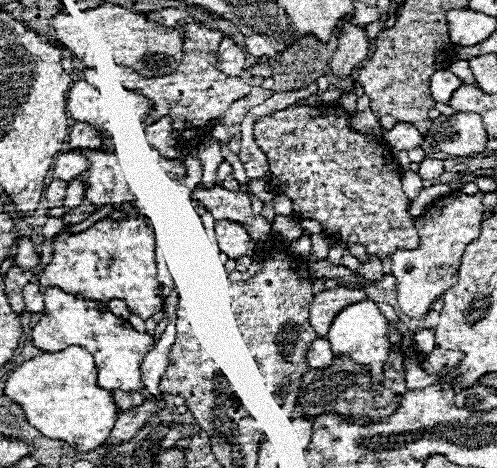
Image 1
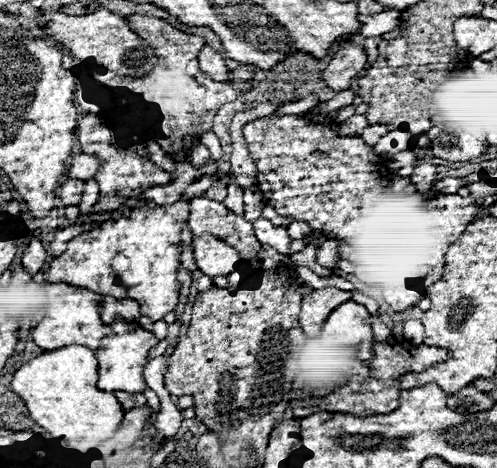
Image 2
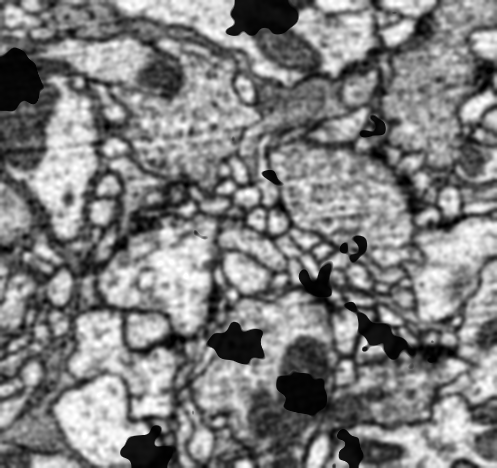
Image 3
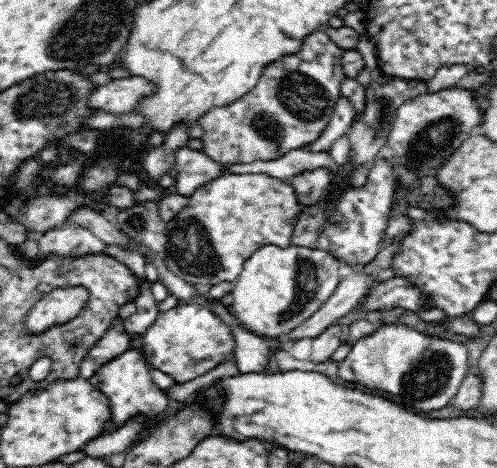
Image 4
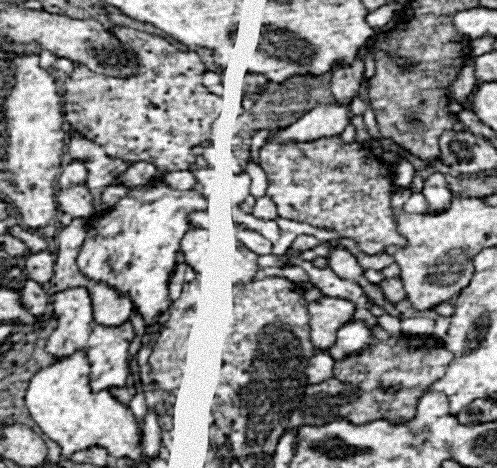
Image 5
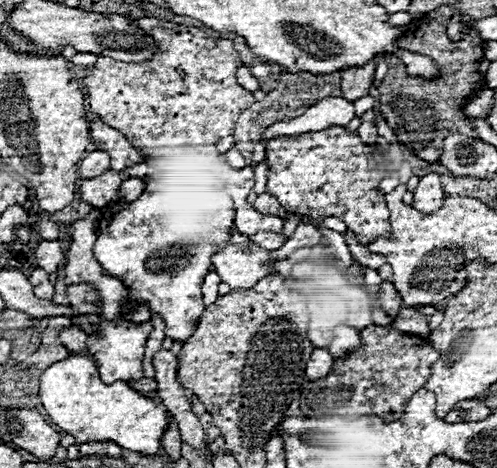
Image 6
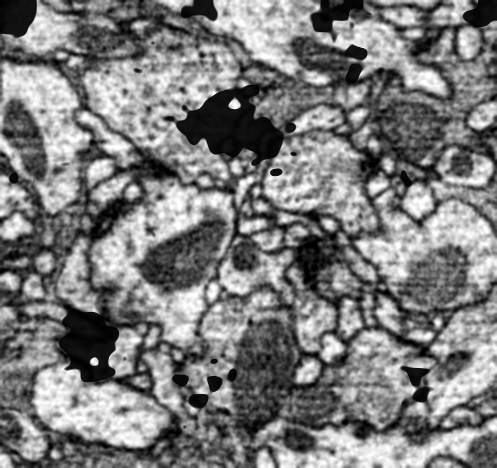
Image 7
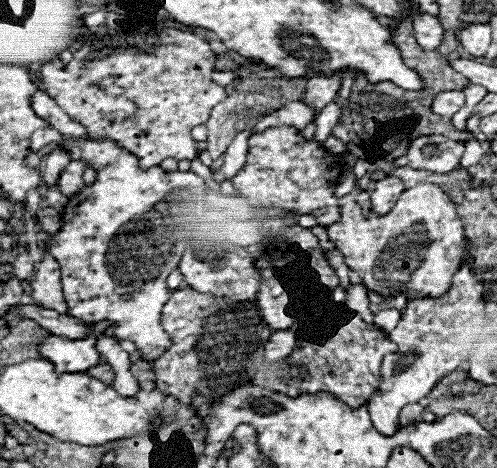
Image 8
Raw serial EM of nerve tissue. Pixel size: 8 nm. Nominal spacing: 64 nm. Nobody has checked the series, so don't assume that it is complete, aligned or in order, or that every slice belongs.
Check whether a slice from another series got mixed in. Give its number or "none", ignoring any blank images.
4

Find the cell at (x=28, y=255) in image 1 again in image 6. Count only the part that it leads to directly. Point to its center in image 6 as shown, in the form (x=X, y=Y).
(x=48, y=255)

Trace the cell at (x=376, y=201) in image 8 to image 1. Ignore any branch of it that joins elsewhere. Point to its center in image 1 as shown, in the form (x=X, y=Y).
(x=430, y=169)

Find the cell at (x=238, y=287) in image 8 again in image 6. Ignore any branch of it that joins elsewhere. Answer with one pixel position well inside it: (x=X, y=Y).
(x=241, y=265)

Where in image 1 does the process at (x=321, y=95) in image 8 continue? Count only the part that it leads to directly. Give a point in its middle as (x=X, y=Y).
(x=354, y=45)

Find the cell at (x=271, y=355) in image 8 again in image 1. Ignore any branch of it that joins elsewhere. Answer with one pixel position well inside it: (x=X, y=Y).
(x=320, y=354)

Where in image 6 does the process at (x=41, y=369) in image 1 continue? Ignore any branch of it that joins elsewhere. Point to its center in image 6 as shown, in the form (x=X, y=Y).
(x=74, y=398)

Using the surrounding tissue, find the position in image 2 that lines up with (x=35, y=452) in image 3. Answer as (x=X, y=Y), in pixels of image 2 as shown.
(x=0, y=425)

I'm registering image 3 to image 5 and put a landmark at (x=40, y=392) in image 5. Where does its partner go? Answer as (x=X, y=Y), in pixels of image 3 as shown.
(x=75, y=417)

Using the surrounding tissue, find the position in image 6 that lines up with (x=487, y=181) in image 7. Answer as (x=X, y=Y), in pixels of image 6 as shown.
(x=494, y=176)

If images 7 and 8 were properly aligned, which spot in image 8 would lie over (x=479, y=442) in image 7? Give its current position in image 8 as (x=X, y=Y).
(x=433, y=441)

